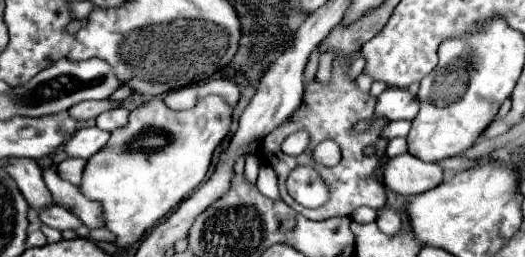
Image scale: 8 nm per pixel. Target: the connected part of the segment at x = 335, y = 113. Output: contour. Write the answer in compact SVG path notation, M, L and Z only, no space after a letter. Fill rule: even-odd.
M343 61L343 63L337 63L333 65L331 69L331 81L329 83L321 83L317 81L315 77L311 81L305 83L305 91L303 91L303 101L301 105L297 107L297 111L293 111L293 115L289 115L289 119L285 119L285 123L281 123L281 127L277 127L275 131L271 131L259 145L257 149L257 157L261 159L261 165L271 165L279 177L279 191L281 191L281 199L293 207L297 213L313 219L313 221L321 221L321 219L329 219L329 217L347 217L351 215L355 209L367 205L371 209L381 209L387 201L385 197L385 187L383 183L379 181L377 173L379 167L381 167L381 161L385 157L385 147L389 143L389 139L383 139L381 137L381 131L385 129L385 125L389 123L389 119L379 119L375 117L375 97L371 93L365 93L357 87L357 81L351 79L347 75L349 71L349 65L351 61ZM359 119L373 119L373 127L369 131L365 131L363 135L357 135L353 133L353 125L359 121ZM299 129L305 129L309 135L311 135L311 143L307 147L307 151L299 157L291 157L291 155L285 155L281 151L281 143L283 139L293 133L293 131L299 131ZM325 139L331 139L335 141L339 147L341 147L341 163L337 163L335 167L325 167L325 165L319 165L317 163L317 171L321 173L323 181L327 183L329 191L331 191L331 199L319 207L319 209L305 209L301 207L293 197L289 197L287 189L285 189L285 179L289 175L289 171L293 171L299 163L315 163L313 161L313 149L325 141ZM375 143L377 145L377 153L373 157L365 157L363 155L363 149L367 145Z

